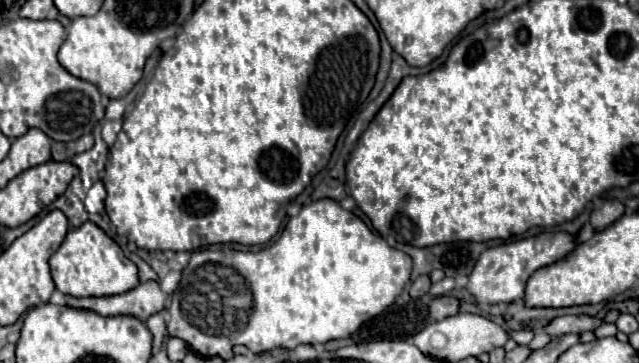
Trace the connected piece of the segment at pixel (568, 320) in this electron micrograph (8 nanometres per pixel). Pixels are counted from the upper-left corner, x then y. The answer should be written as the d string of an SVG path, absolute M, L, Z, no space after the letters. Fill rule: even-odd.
M562 316L552 320L544 330L550 336L564 336L564 334L582 334L582 332L594 332L604 324L602 318L594 316Z

